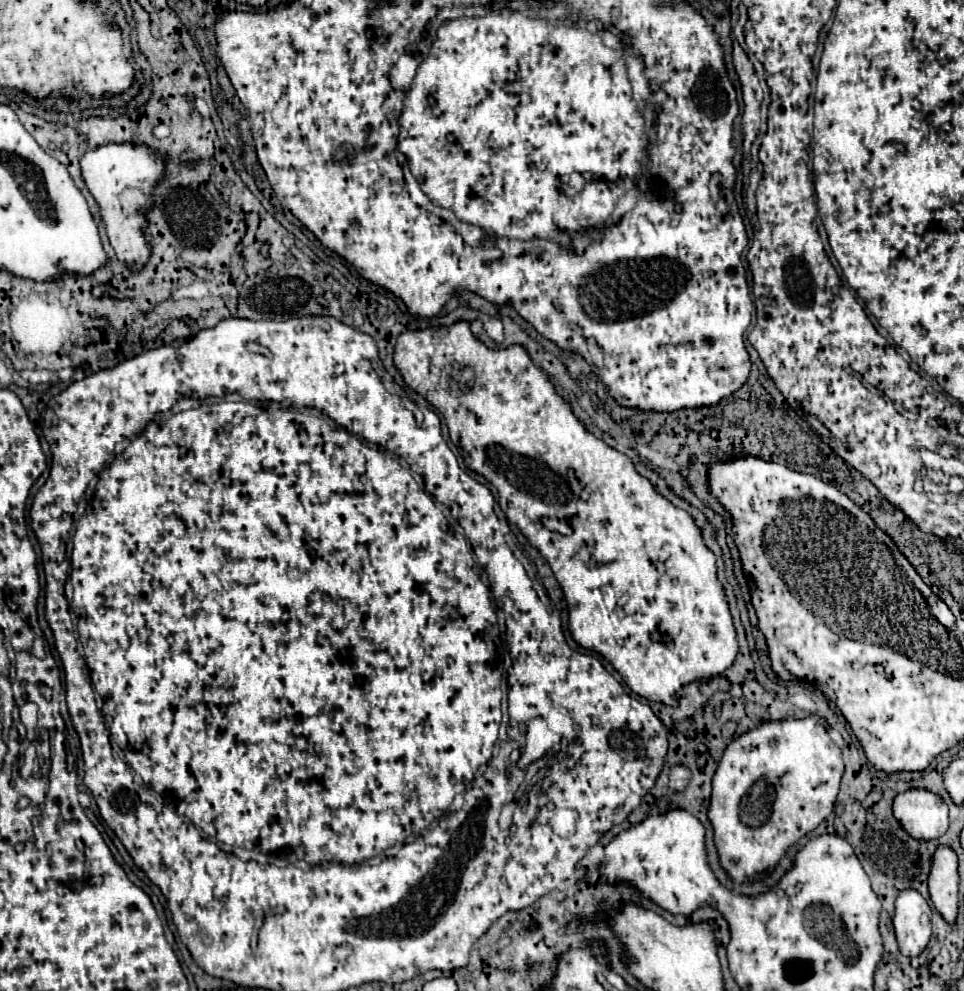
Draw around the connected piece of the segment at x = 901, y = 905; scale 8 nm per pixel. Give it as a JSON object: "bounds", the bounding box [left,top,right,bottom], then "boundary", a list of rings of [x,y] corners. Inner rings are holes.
{"bounds":[894,890,930,956],"boundary":[[[916,890],[900,892],[896,900],[894,930],[900,952],[904,956],[918,956],[930,940],[930,916],[928,902]]]}

